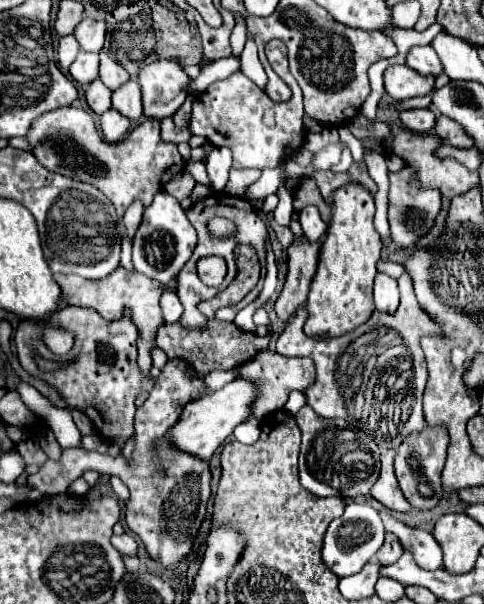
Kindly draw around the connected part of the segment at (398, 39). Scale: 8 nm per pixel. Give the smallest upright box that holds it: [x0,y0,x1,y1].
[381,23,441,63]

